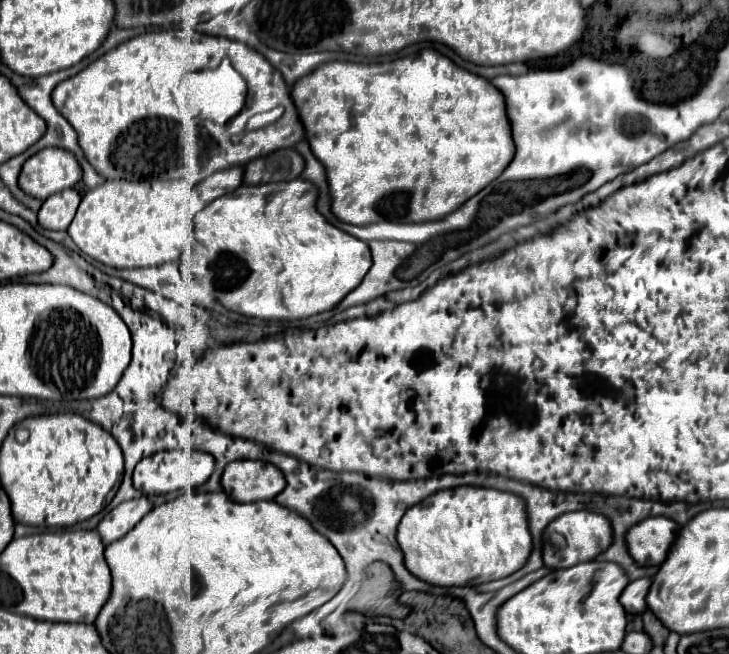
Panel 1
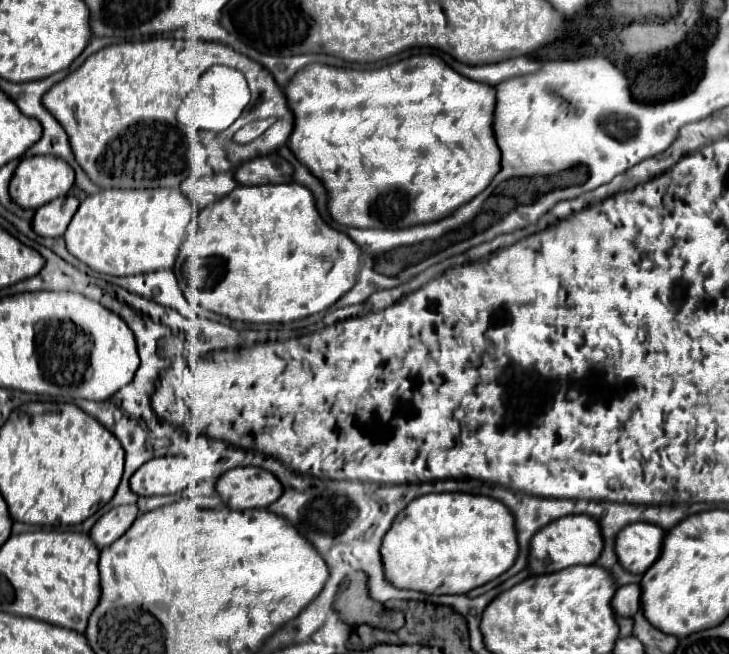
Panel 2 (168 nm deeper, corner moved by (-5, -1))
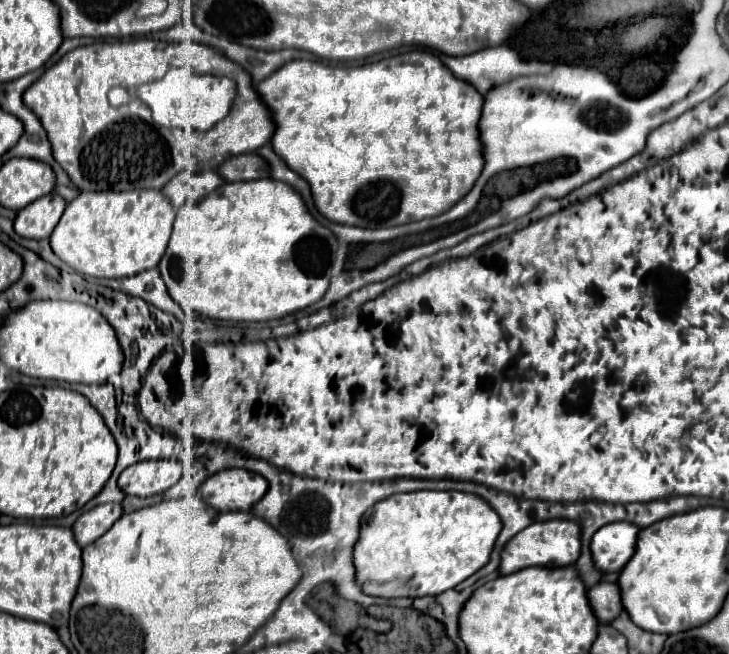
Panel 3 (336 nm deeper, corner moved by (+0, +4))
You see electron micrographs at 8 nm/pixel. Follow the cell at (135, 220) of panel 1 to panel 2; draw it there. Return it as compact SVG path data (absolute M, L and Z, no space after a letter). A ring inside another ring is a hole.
M107 188L81 202L65 232L67 250L89 268L111 276L171 268L179 254L179 246L183 244L187 226L197 212L195 204L179 188Z

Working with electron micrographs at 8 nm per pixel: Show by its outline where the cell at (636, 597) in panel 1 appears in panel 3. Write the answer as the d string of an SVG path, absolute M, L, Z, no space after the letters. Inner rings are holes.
M598 583L588 591L588 601L600 623L610 623L622 611L620 589L616 583Z

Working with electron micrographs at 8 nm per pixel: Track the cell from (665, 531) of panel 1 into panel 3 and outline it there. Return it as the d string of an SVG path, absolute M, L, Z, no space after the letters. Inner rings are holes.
M628 521L610 523L598 529L590 545L594 567L602 573L618 573L634 555L638 531L640 529Z

